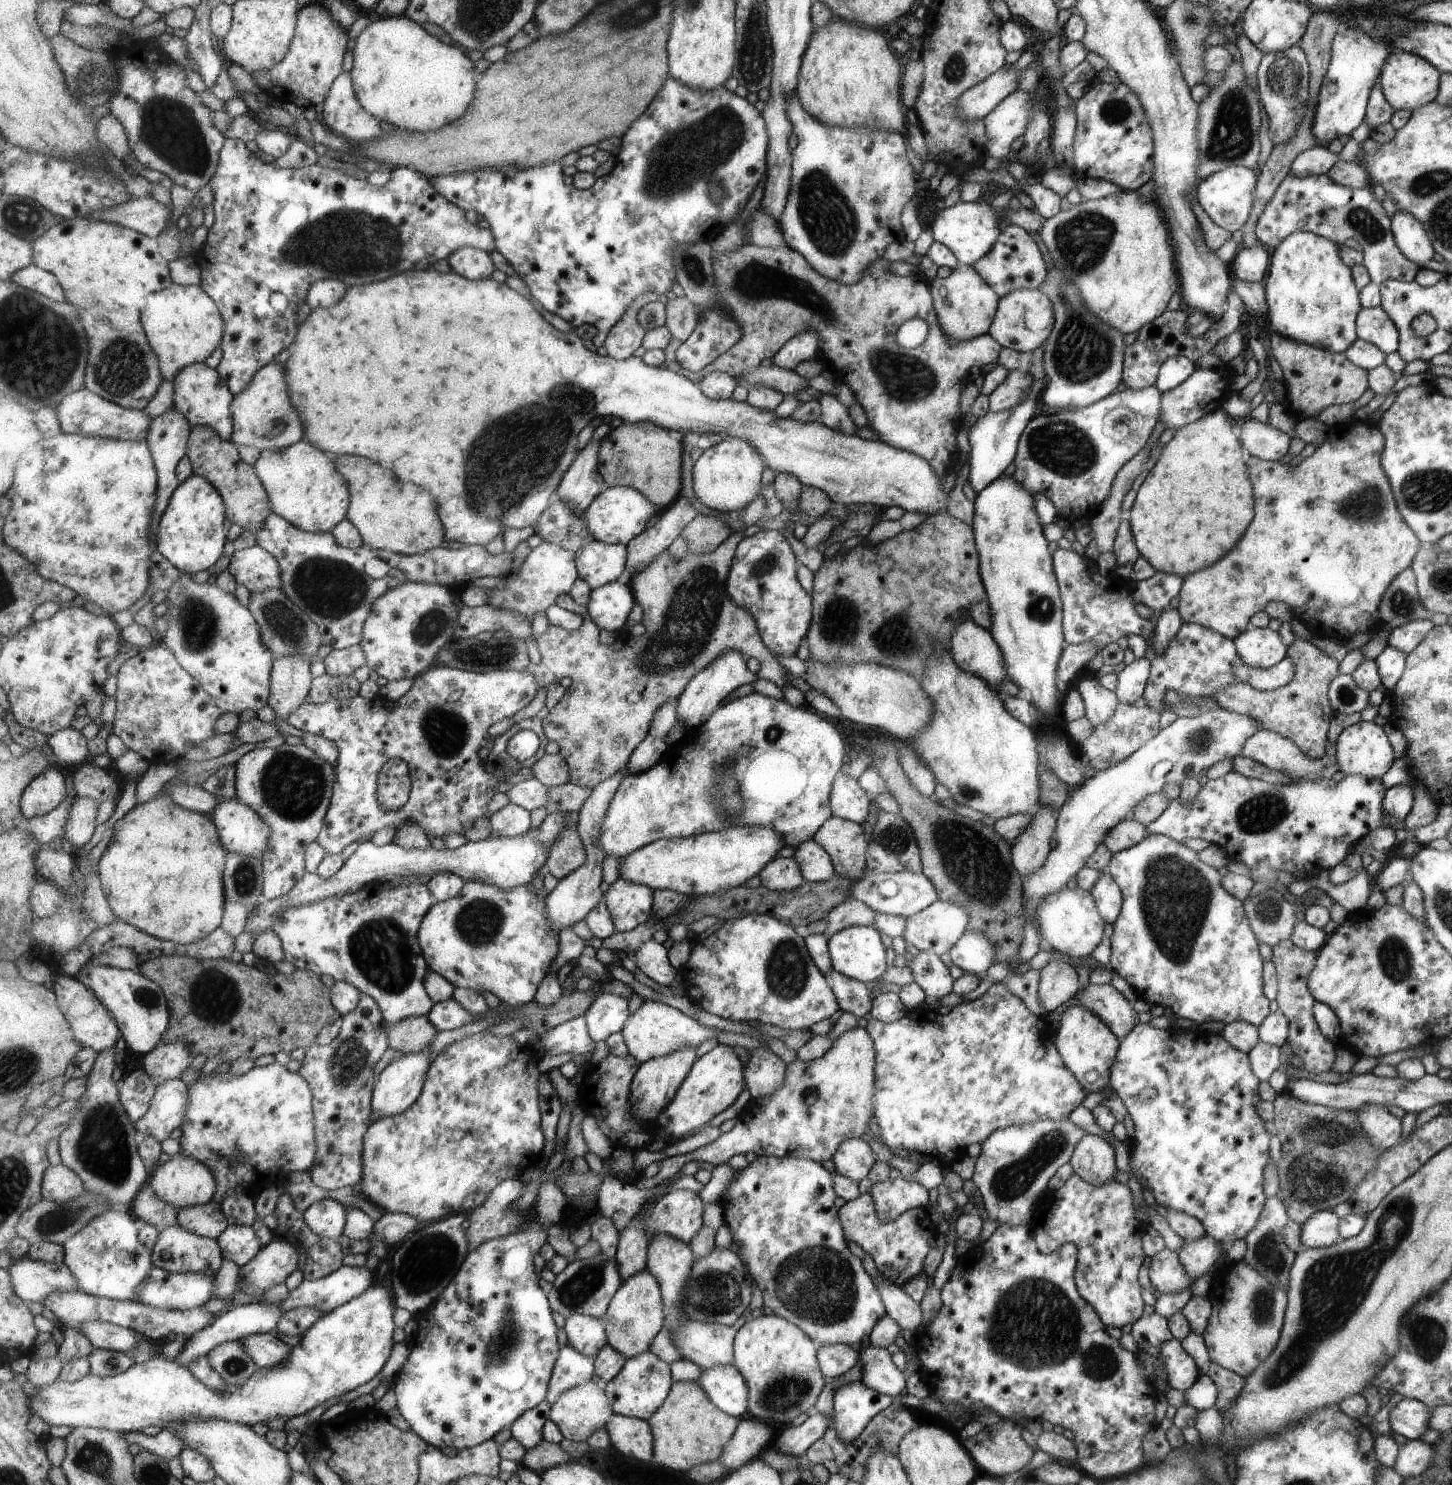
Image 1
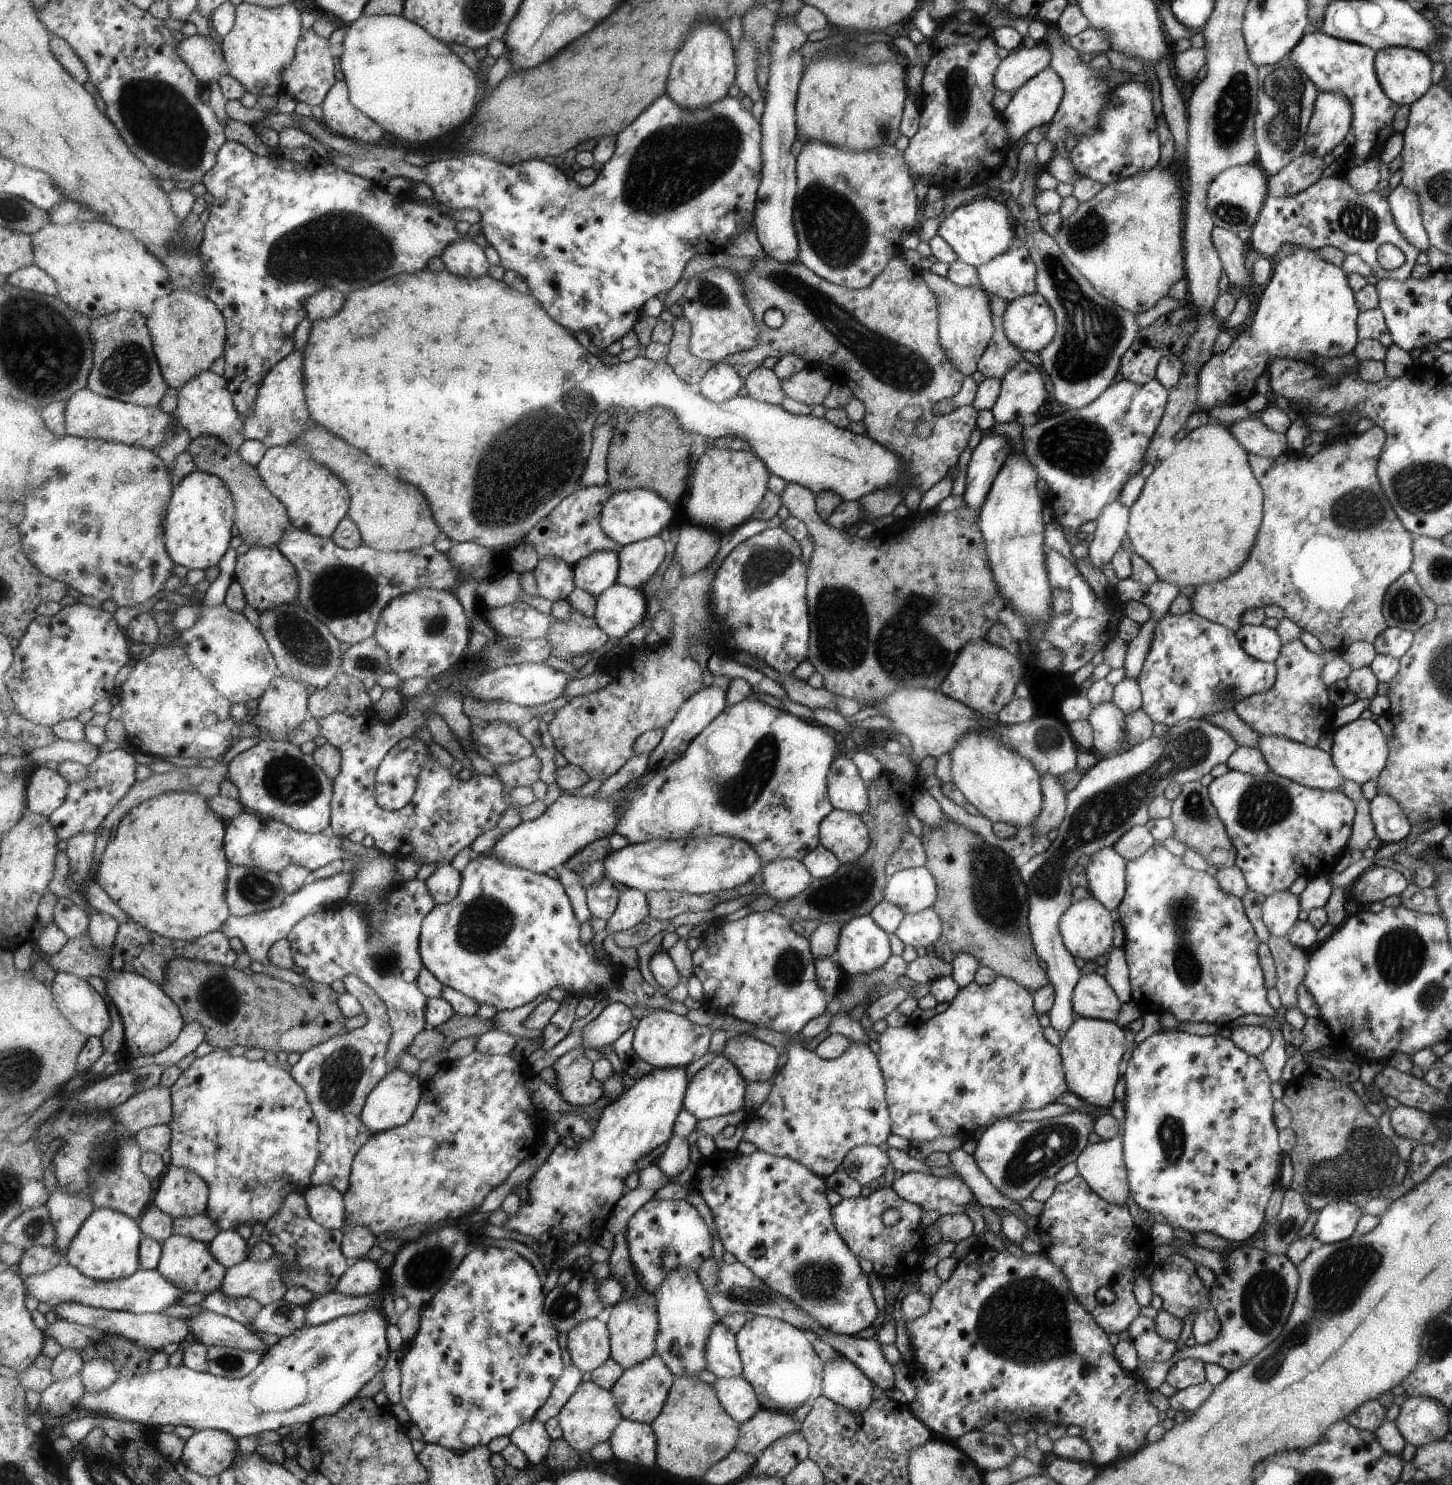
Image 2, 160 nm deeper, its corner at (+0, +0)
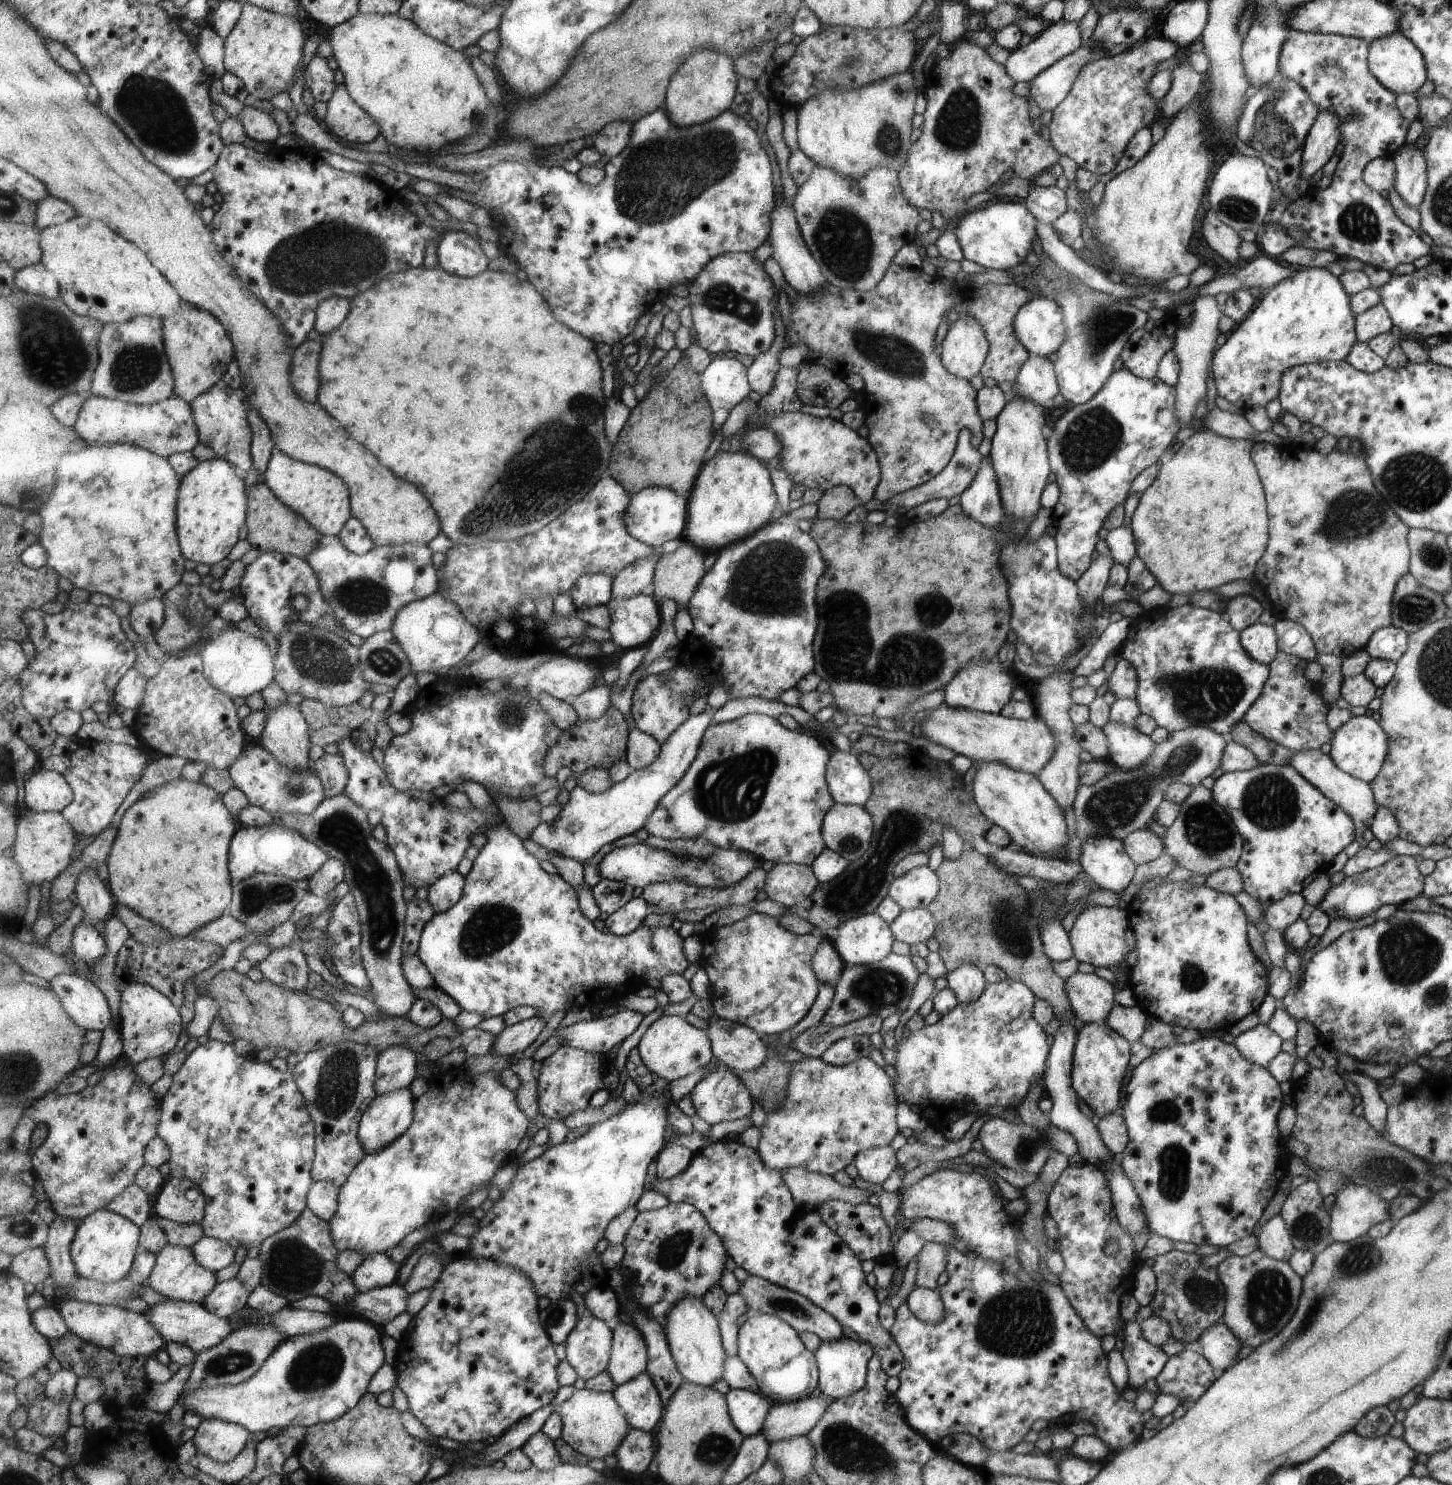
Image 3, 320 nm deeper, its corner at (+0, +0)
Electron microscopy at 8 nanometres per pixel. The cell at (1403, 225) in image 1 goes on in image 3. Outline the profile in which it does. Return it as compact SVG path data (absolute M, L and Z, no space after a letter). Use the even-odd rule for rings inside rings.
M1415 143L1403 144L1394 160L1394 191L1409 206L1418 206L1426 192L1426 157Z

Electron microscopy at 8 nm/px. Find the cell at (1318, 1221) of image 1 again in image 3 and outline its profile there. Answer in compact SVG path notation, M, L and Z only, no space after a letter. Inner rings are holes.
M1347 1183L1335 1196L1328 1211L1328 1229L1335 1243L1365 1237L1371 1225L1388 1218L1388 1203L1367 1187Z

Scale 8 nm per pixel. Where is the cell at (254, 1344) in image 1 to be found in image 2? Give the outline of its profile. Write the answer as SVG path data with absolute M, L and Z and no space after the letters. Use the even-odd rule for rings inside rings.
M203 1309L185 1320L190 1325L190 1336L208 1347L223 1345L263 1354L271 1348L241 1322L211 1310Z

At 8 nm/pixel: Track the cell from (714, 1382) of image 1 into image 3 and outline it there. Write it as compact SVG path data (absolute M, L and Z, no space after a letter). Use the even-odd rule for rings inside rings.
M731 1389L726 1397L735 1426L746 1437L761 1433L773 1407L771 1398L747 1389Z

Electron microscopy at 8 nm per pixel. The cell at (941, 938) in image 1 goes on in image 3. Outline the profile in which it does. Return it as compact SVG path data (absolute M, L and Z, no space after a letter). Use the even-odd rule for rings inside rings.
M923 907L900 909L899 914L890 922L895 940L906 942L909 946L925 942L935 930L935 921L931 913Z

